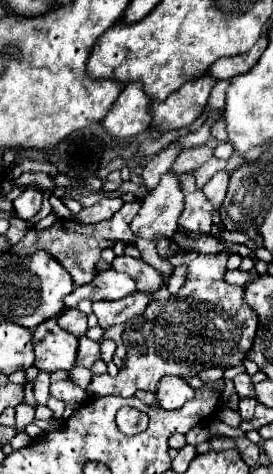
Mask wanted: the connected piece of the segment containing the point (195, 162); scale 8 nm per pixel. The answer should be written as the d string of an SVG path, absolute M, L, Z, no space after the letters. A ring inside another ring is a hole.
M206 145L183 150L178 158L176 158L176 164L172 166L170 172L175 174L193 172L206 163L212 156L213 150Z

